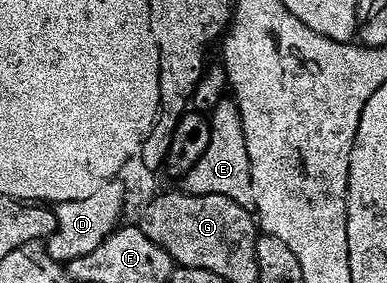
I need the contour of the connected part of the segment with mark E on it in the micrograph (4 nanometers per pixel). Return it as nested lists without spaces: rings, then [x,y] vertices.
[[[231,98],[219,101],[209,112],[209,138],[207,149],[199,162],[185,172],[181,180],[184,191],[193,194],[223,194],[247,209],[254,209],[251,190],[250,162],[247,158],[246,139],[243,138],[242,120],[237,104]]]

